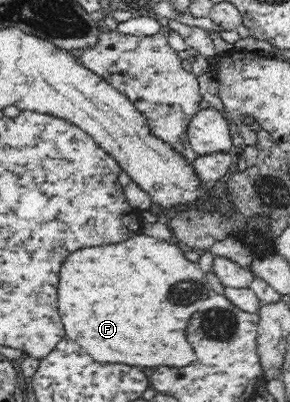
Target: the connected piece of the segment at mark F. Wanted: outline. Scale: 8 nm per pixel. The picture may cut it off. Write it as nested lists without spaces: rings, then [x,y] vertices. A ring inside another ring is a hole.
[[[144,234],[108,245],[88,247],[64,261],[60,271],[58,307],[70,341],[76,341],[100,363],[121,363],[132,367],[186,367],[196,359],[188,341],[188,323],[198,311],[198,303],[213,295],[205,273],[184,256],[178,244],[170,244]]]

